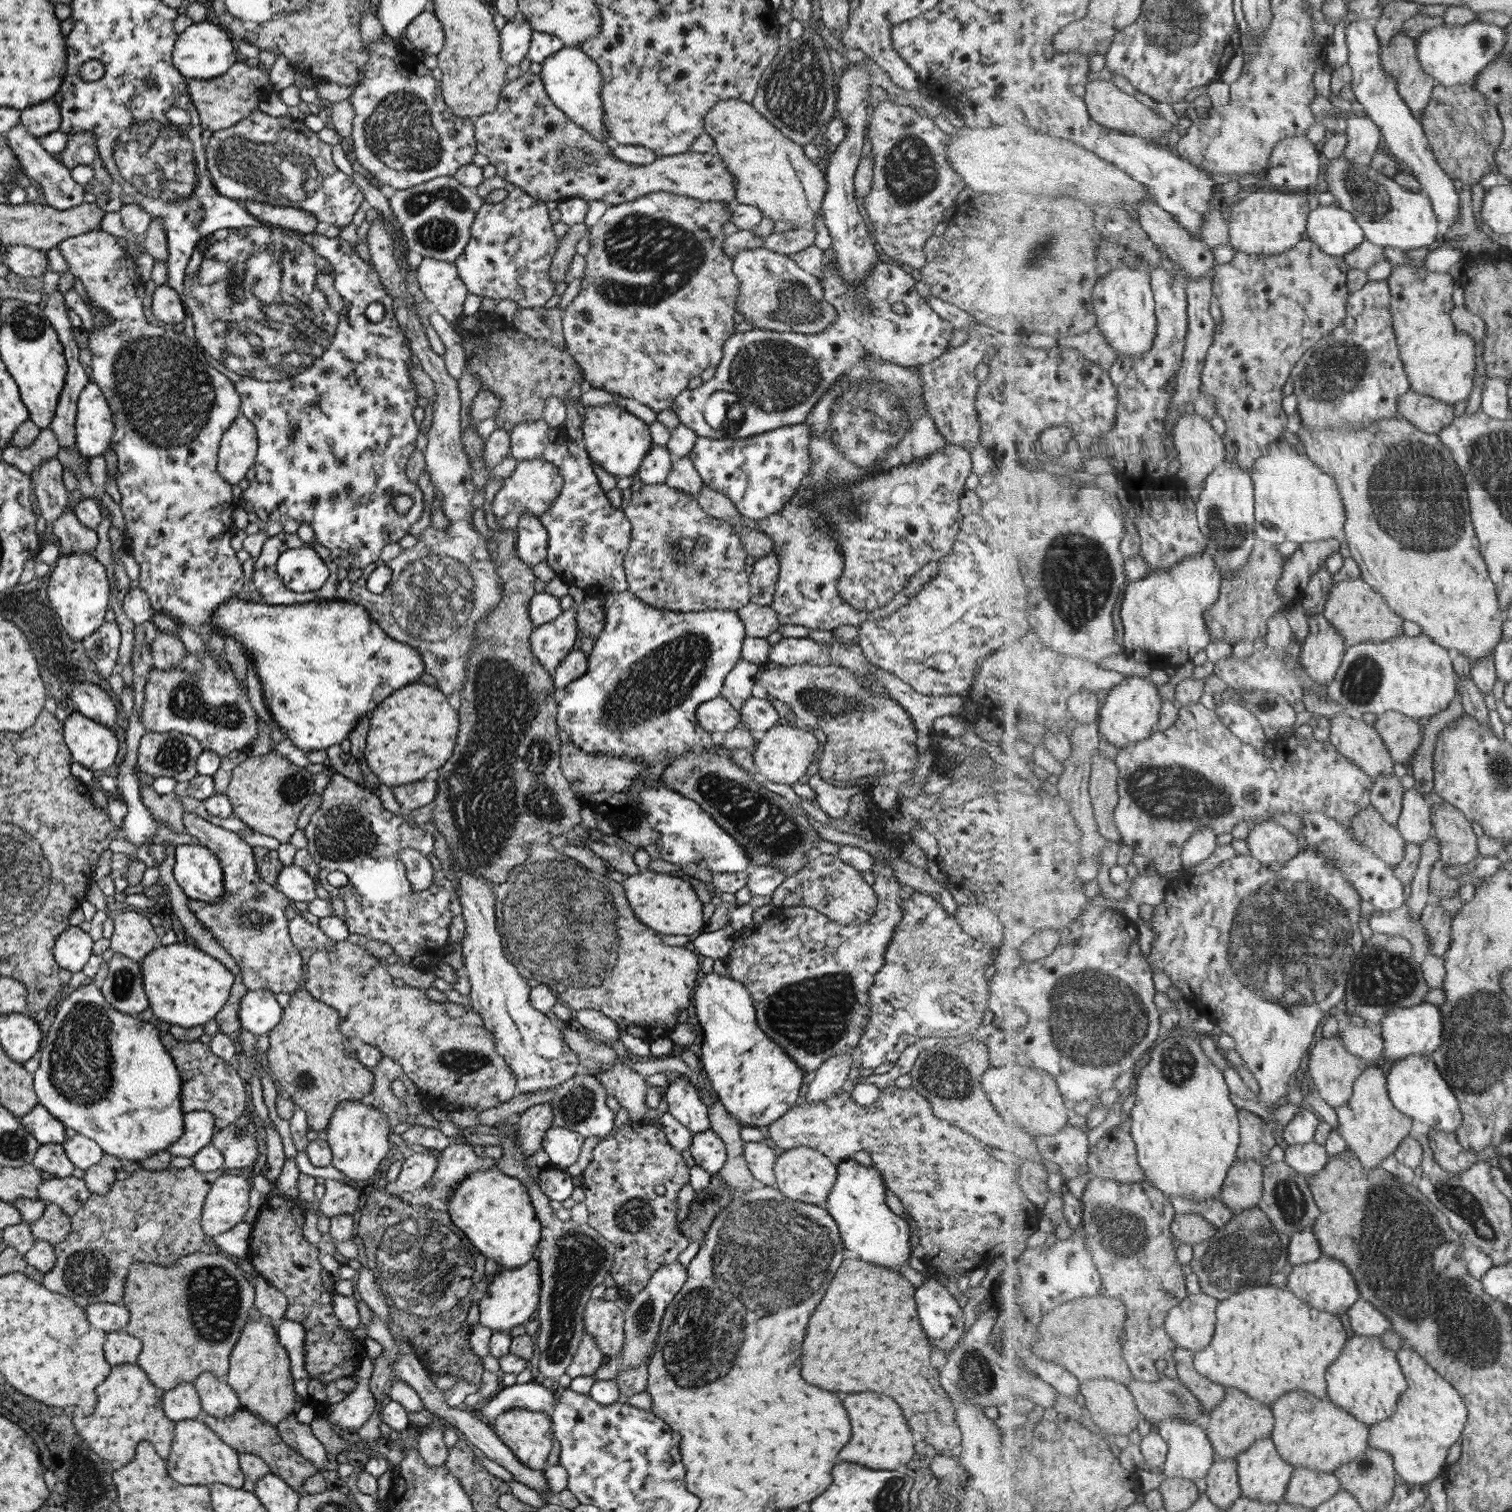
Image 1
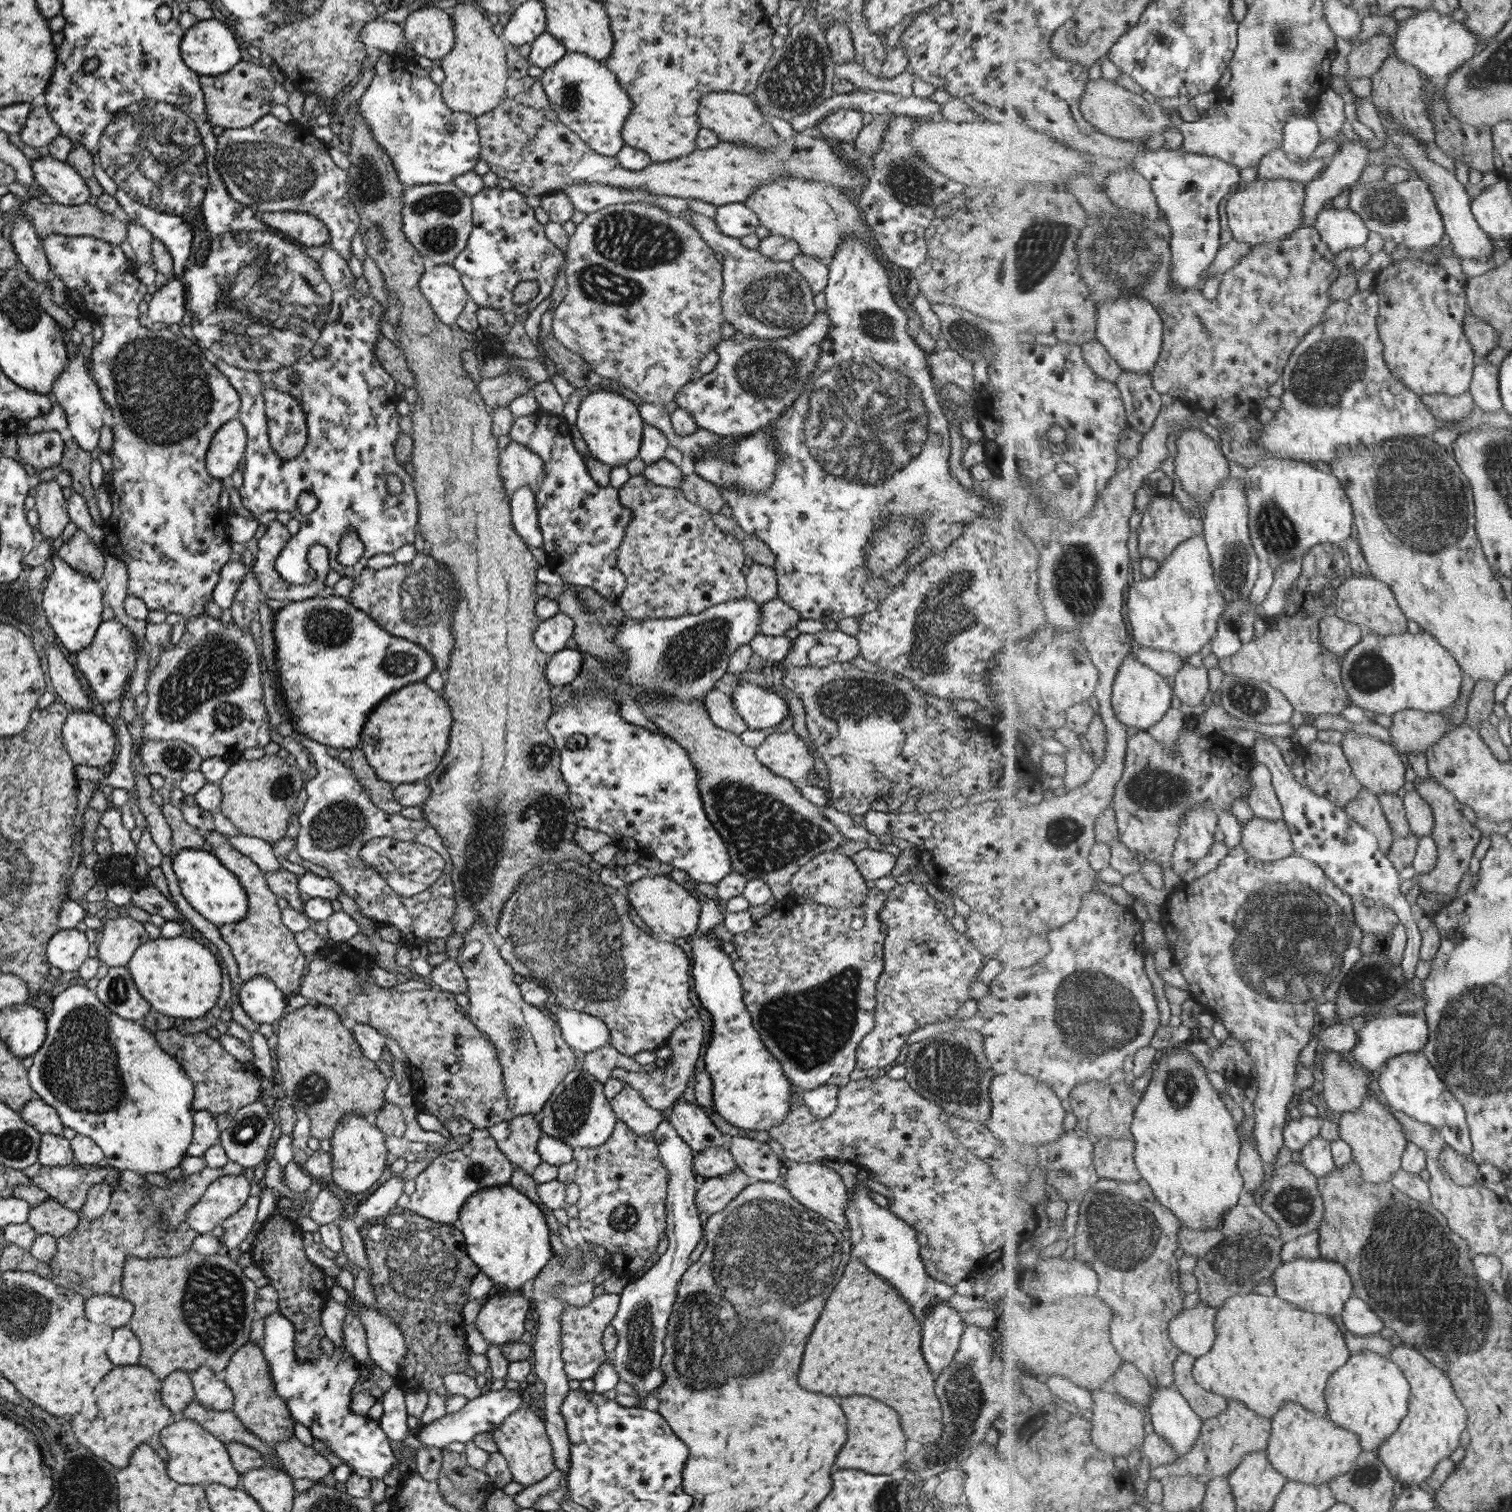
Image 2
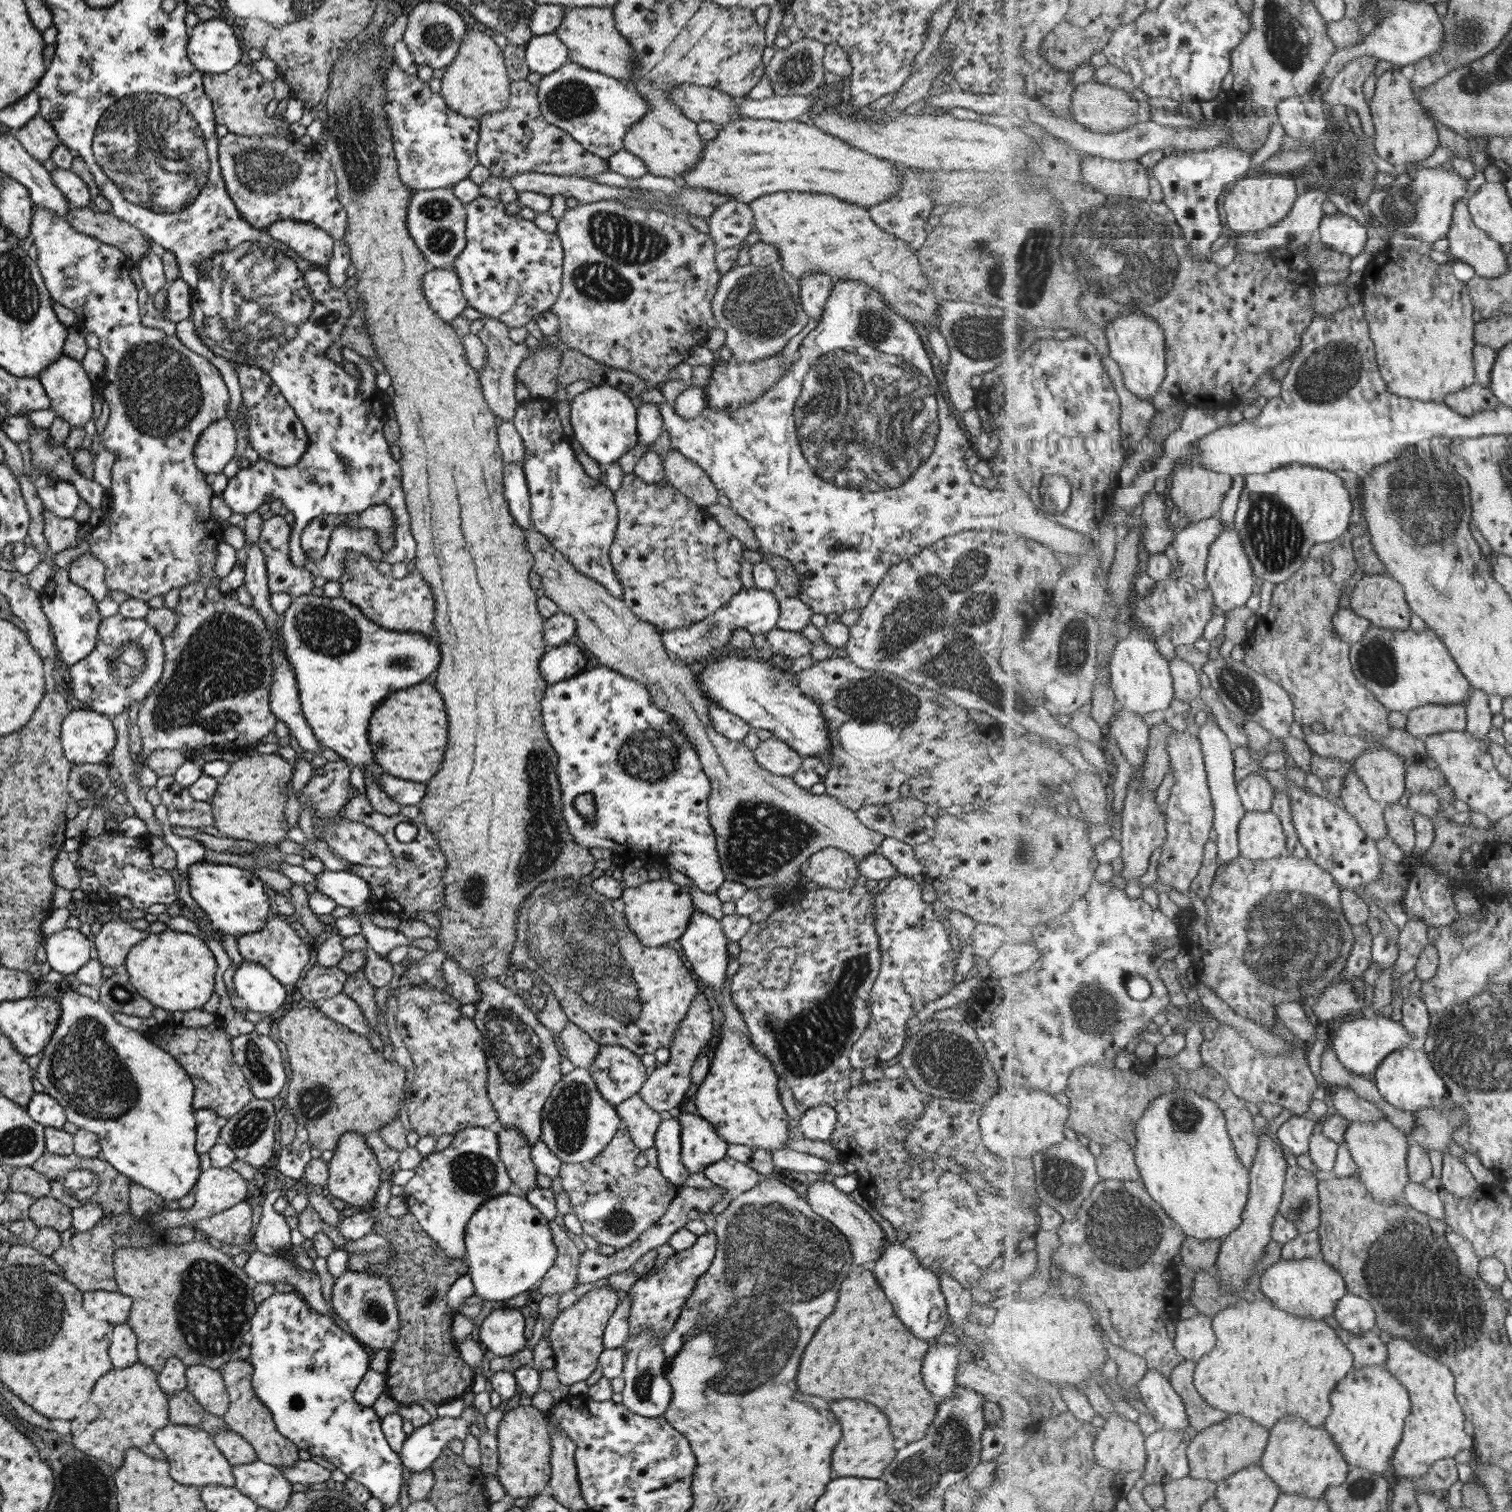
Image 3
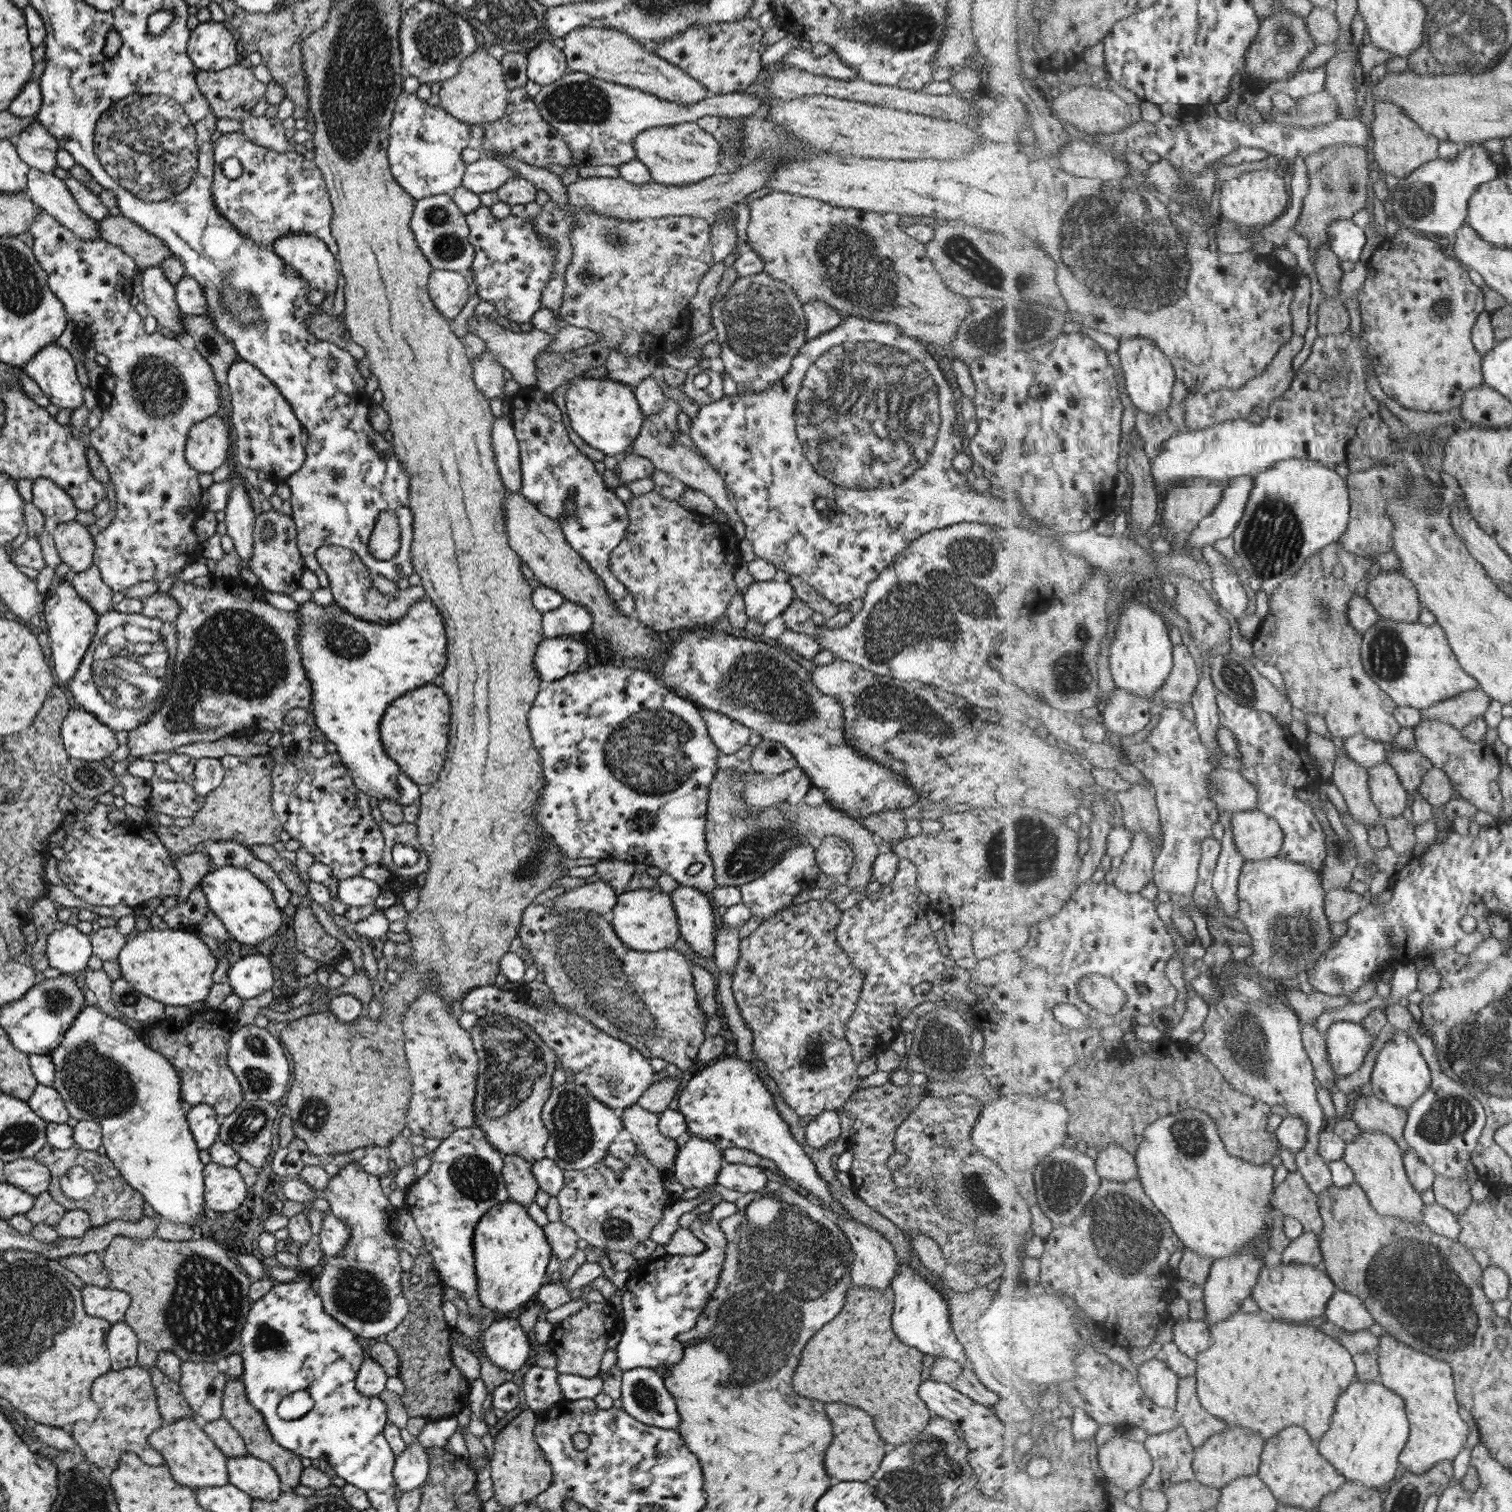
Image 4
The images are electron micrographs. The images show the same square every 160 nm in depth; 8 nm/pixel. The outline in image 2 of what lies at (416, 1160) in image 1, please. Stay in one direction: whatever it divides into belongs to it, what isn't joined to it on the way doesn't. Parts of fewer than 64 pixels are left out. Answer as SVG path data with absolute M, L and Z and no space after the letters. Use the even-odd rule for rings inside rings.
M399 1174L385 1180L356 1208L356 1216L362 1218L357 1224L365 1223L372 1218L387 1216L389 1210L395 1206L396 1200L402 1196L403 1184L405 1181L399 1177Z

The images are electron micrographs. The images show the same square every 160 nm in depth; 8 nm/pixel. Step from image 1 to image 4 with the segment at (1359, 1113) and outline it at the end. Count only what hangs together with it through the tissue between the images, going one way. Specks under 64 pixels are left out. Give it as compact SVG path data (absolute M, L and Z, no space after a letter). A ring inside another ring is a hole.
M1363 1131L1352 1143L1348 1143L1344 1154L1345 1162L1352 1167L1359 1183L1368 1194L1373 1208L1379 1214L1401 1217L1405 1221L1424 1222L1424 1206L1421 1192L1413 1186L1404 1163L1405 1152L1392 1136L1383 1131Z

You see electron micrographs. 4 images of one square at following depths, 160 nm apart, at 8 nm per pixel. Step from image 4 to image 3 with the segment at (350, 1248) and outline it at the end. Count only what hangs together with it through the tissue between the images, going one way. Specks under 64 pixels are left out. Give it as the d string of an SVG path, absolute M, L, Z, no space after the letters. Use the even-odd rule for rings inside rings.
M344 1132L337 1139L333 1155L326 1165L328 1166L327 1190L329 1190L333 1198L346 1202L347 1208L363 1207L364 1209L361 1211L373 1211L376 1214L374 1224L377 1223L383 1211L370 1207L370 1202L373 1200L385 1173L370 1149L367 1138L363 1138L363 1136L354 1132ZM370 1270L359 1271L343 1271L341 1276L337 1277L333 1281L331 1287L331 1308L337 1316L337 1321L342 1325L347 1332L355 1337L370 1353L375 1350L381 1350L382 1348L389 1349L394 1345L399 1338L397 1334L397 1328L399 1328L399 1320L397 1320L397 1312L395 1295L390 1289L390 1282L386 1280L384 1274L374 1274Z

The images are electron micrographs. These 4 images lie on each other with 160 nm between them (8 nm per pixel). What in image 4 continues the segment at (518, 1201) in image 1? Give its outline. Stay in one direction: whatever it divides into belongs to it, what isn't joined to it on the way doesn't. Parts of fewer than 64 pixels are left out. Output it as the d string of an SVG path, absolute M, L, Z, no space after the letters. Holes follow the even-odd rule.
M507 1200L492 1206L477 1221L473 1231L472 1257L474 1260L476 1297L483 1308L509 1316L521 1306L528 1306L541 1285L547 1282L545 1266L552 1254L543 1229L527 1214L526 1208L515 1201Z

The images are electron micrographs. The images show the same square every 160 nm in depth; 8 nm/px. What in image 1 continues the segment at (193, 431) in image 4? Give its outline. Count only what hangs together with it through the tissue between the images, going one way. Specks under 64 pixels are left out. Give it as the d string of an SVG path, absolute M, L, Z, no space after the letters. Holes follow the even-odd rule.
M239 410L218 446L216 471L224 482L237 485L243 480L247 468L254 466L256 448L255 427Z

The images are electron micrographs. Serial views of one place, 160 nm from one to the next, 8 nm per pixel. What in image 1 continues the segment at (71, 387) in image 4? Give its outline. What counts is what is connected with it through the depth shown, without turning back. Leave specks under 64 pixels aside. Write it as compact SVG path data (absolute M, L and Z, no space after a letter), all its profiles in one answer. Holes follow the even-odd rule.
M87 383L76 400L74 448L87 458L102 455L114 433L110 408L95 383Z

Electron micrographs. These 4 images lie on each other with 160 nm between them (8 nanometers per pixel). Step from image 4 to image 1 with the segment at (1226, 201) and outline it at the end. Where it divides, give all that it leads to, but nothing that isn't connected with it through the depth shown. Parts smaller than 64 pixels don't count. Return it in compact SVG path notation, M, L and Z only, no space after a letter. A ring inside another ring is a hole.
M1276 189L1255 191L1233 204L1230 226L1230 244L1238 252L1249 254L1281 254L1299 244L1307 233L1308 218L1312 212L1307 194L1289 193Z

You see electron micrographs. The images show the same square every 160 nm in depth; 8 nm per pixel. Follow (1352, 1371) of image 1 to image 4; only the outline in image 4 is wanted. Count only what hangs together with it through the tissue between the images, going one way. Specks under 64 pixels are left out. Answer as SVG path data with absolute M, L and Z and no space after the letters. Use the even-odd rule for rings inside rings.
M1379 1379L1355 1380L1340 1394L1336 1404L1330 1429L1319 1442L1321 1455L1348 1481L1361 1483L1370 1489L1383 1489L1385 1484L1395 1482L1400 1455L1412 1430L1405 1399Z

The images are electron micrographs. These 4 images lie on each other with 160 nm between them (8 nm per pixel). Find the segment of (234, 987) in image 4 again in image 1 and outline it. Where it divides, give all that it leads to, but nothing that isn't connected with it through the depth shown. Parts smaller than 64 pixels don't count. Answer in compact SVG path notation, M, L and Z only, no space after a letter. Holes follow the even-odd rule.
M262 989L246 991L245 995L241 996L237 1012L241 1029L245 1029L245 1031L254 1035L255 1038L261 1034L269 1033L279 1022L281 1013L282 1008L277 1002L277 994L269 993L269 991Z

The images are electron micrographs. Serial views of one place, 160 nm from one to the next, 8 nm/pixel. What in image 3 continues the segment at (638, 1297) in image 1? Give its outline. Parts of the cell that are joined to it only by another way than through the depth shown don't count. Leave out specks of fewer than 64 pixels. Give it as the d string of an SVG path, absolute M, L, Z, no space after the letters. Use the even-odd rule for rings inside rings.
M666 1115L662 1117L654 1132L653 1147L661 1176L676 1189L683 1186L688 1170L681 1162L680 1124L677 1118ZM637 1333L624 1341L624 1361L620 1372L624 1387L620 1392L620 1403L633 1414L647 1418L661 1417L668 1407L671 1389L663 1376L663 1340L664 1336L652 1339L649 1333Z

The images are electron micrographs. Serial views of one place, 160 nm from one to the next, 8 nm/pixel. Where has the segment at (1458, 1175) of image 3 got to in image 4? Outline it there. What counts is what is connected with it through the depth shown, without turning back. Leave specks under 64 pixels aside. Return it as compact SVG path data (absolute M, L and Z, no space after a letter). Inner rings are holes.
M1437 1175L1433 1192L1435 1200L1452 1210L1457 1216L1473 1204L1471 1185L1467 1179L1452 1179L1445 1175Z

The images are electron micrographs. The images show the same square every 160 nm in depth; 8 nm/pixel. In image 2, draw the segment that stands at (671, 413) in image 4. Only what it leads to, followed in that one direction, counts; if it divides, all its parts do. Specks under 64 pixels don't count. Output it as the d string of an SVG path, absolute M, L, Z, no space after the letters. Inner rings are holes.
M695 473L682 475L679 490L685 496L685 499L692 504L700 506L710 515L719 513L724 505L719 490L713 484L703 481Z

